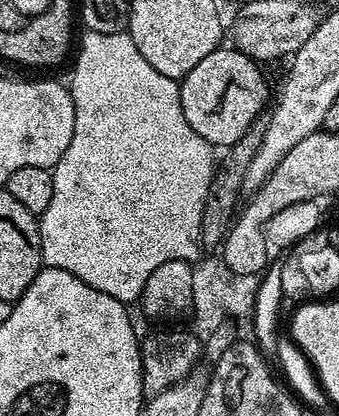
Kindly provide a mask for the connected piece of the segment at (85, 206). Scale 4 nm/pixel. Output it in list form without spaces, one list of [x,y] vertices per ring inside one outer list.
[[[84,31],[82,35],[83,37],[80,40],[78,37],[77,40],[77,51],[74,53],[74,56],[76,55],[75,69],[71,72],[71,80],[69,79],[69,91],[75,107],[73,138],[69,141],[65,154],[61,154],[61,158],[55,163],[53,198],[48,208],[39,217],[41,254],[46,267],[69,270],[69,274],[81,278],[85,286],[93,286],[93,290],[101,290],[101,294],[109,294],[109,298],[117,298],[117,302],[131,306],[140,299],[150,274],[162,263],[174,260],[195,262],[200,259],[201,214],[205,214],[205,198],[209,194],[209,182],[217,167],[217,152],[212,144],[205,142],[205,138],[197,134],[197,130],[193,130],[193,126],[189,126],[189,122],[185,122],[185,110],[181,110],[180,81],[165,78],[165,74],[153,70],[153,66],[149,66],[149,62],[141,58],[141,50],[137,50],[130,34],[127,32],[101,34]]]

